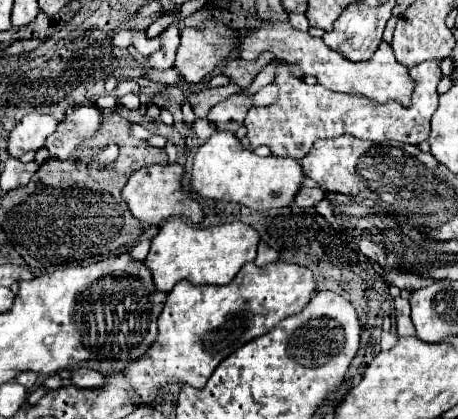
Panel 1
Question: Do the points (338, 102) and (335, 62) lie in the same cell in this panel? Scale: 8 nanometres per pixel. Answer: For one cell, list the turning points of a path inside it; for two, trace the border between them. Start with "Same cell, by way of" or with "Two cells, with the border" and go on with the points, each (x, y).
Two cells, with the border (318, 84), (331, 91), (366, 97), (377, 105), (386, 105), (388, 102), (393, 101)

